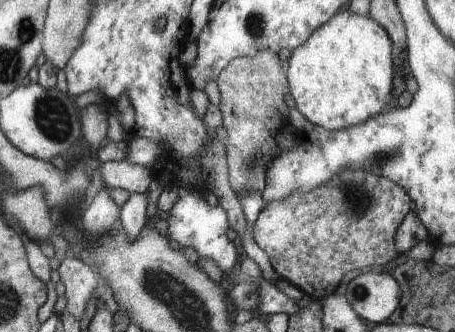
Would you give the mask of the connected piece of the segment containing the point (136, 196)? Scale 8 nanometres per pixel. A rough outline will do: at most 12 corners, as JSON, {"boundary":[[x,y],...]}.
{"boundary":[[148,191],[131,193],[118,228],[133,241],[148,222]]}

